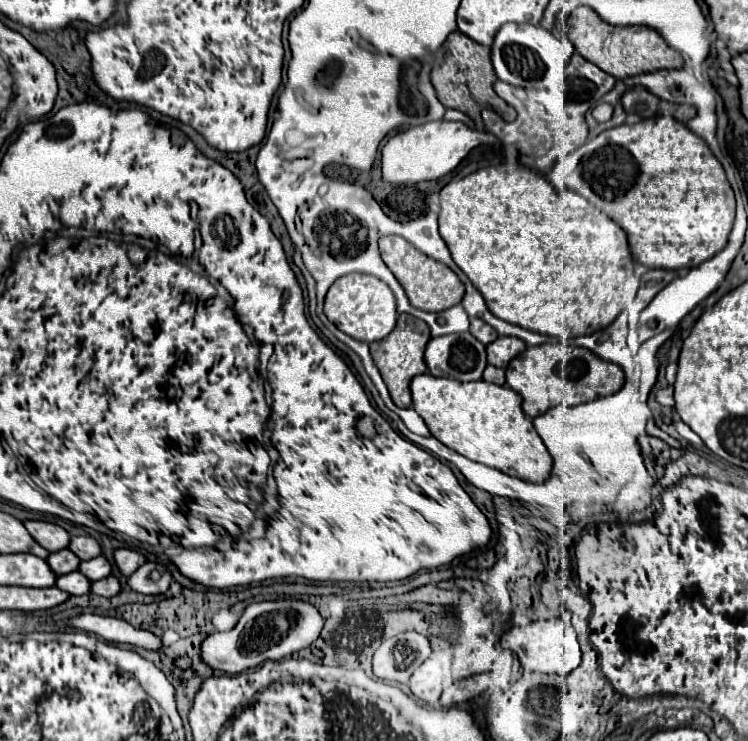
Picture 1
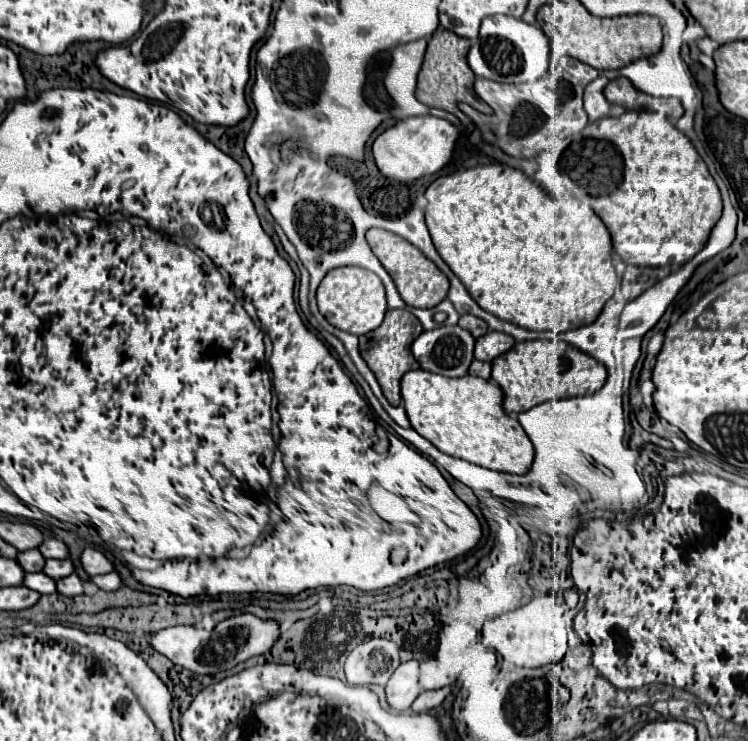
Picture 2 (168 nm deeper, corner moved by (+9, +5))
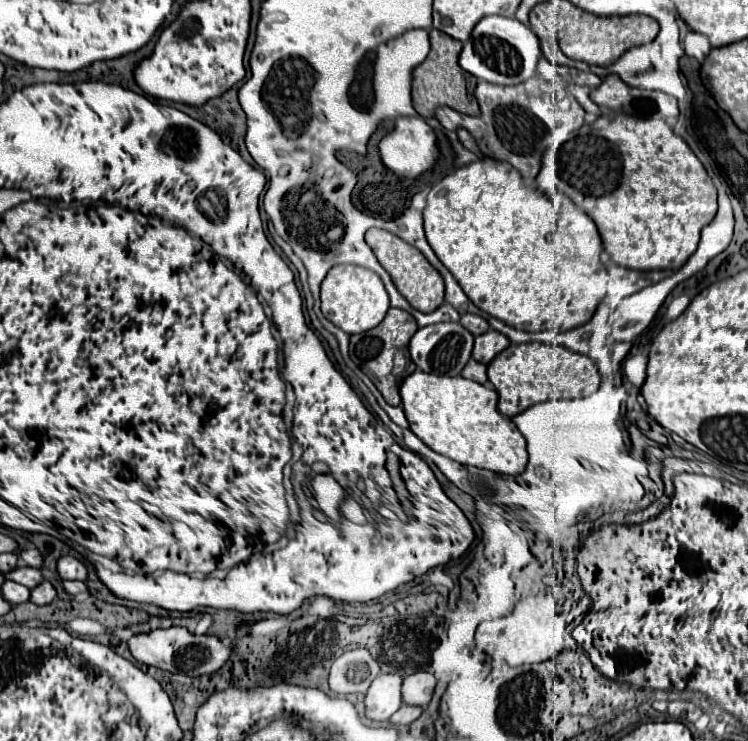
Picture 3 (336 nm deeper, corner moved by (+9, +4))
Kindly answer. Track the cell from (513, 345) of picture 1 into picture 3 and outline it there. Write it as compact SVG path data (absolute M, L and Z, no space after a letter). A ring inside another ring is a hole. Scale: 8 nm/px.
M488 330L486 334L476 336L476 340L474 340L474 350L472 350L472 358L478 360L478 362L482 362L482 364L488 364L488 362L492 362L492 358L494 358L496 354L500 354L506 346L510 346L510 340L508 340L504 334L496 332L496 330Z

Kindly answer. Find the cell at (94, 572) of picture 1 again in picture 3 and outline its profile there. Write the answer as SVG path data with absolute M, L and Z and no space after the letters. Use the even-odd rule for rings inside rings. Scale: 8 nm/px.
M20 564L10 574L6 574L6 578L14 580L14 582L20 582L20 584L24 584L28 588L34 588L34 586L38 586L44 580L44 574L38 568L30 568L30 566L22 566Z

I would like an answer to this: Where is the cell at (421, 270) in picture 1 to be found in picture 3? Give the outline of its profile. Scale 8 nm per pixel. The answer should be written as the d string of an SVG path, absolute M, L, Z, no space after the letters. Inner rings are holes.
M370 228L366 232L366 242L374 250L378 262L384 266L384 270L392 276L392 282L396 284L398 292L408 300L408 304L420 312L434 312L442 302L444 302L444 280L440 272L424 258L424 254L414 248L412 244L404 242L402 238L380 230L380 228Z

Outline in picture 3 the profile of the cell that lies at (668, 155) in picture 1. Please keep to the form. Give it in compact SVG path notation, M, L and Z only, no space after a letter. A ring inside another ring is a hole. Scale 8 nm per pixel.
M608 114L608 116L600 116L598 122L594 124L586 124L580 130L576 130L574 138L564 142L556 152L548 152L544 158L544 166L540 170L540 174L536 176L536 184L542 192L562 192L566 194L576 206L580 206L598 226L602 242L604 242L604 250L610 254L610 258L624 266L624 268L634 268L634 270L678 270L698 248L700 242L700 230L712 222L712 218L716 216L718 210L718 202L716 202L716 188L708 176L708 172L704 170L702 162L694 156L694 152L688 148L688 144L672 132L672 128L666 124L664 118L660 118L660 114L654 116L638 117L628 116L628 114Z

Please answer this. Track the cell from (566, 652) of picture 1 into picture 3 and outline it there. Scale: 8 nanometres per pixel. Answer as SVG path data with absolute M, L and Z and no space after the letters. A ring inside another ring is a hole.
M546 592L520 600L514 612L504 618L482 622L476 630L476 644L490 658L500 658L506 660L510 666L520 666L556 658L564 650L564 634L566 634L566 622L556 612L556 602L552 594Z

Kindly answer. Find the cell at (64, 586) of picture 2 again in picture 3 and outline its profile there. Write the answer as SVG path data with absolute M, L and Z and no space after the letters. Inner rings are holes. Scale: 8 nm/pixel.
M42 582L42 584L38 584L38 586L32 590L30 600L32 600L34 604L44 606L44 604L50 604L50 602L52 602L56 596L58 596L56 588L54 588L50 582Z

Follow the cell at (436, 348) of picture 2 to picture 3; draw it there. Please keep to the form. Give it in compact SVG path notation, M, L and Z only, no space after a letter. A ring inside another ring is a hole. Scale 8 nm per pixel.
M442 322L432 324L426 328L418 328L418 332L410 340L410 356L414 364L426 372L426 374L438 374L438 376L458 376L472 354L472 342L474 336L464 330L458 322Z

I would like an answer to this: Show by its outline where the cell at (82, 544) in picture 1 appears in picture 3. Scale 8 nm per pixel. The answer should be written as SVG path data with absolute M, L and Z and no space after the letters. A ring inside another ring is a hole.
M34 546L24 548L24 550L20 552L20 558L22 558L22 562L24 562L26 566L32 566L32 568L40 568L40 566L44 564L42 552L40 552L38 548L34 548Z

